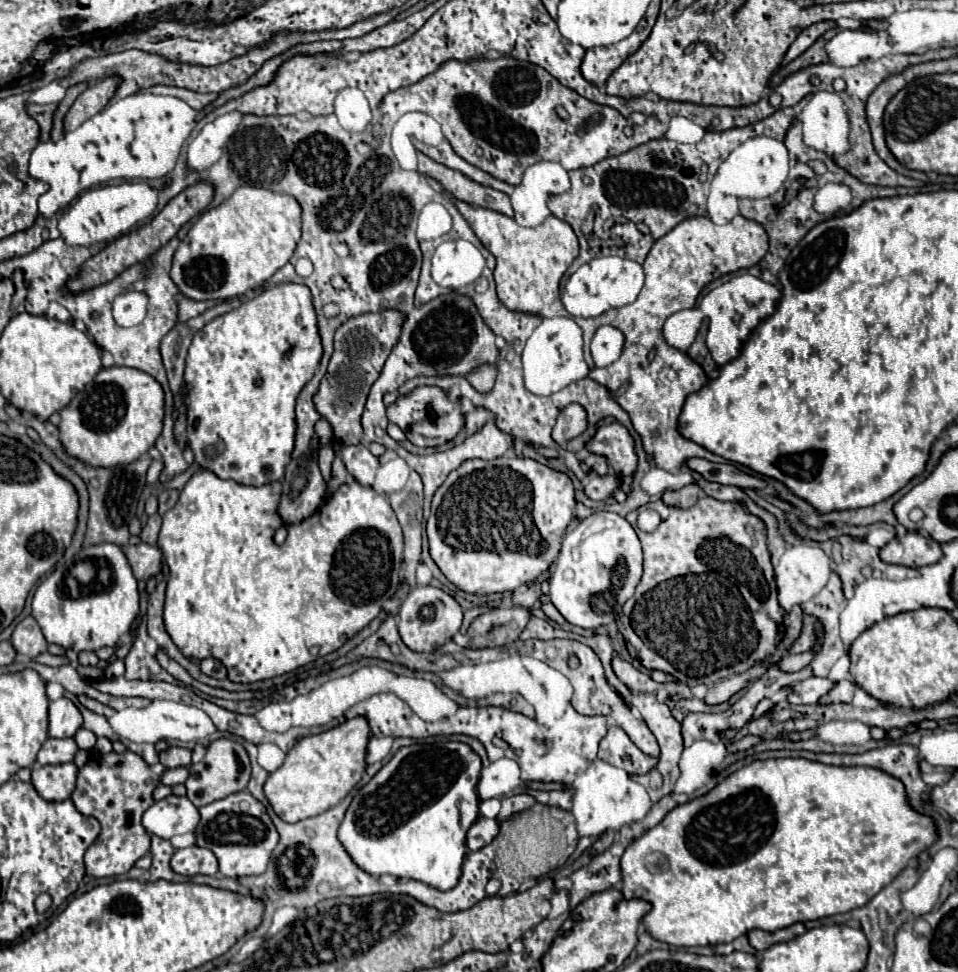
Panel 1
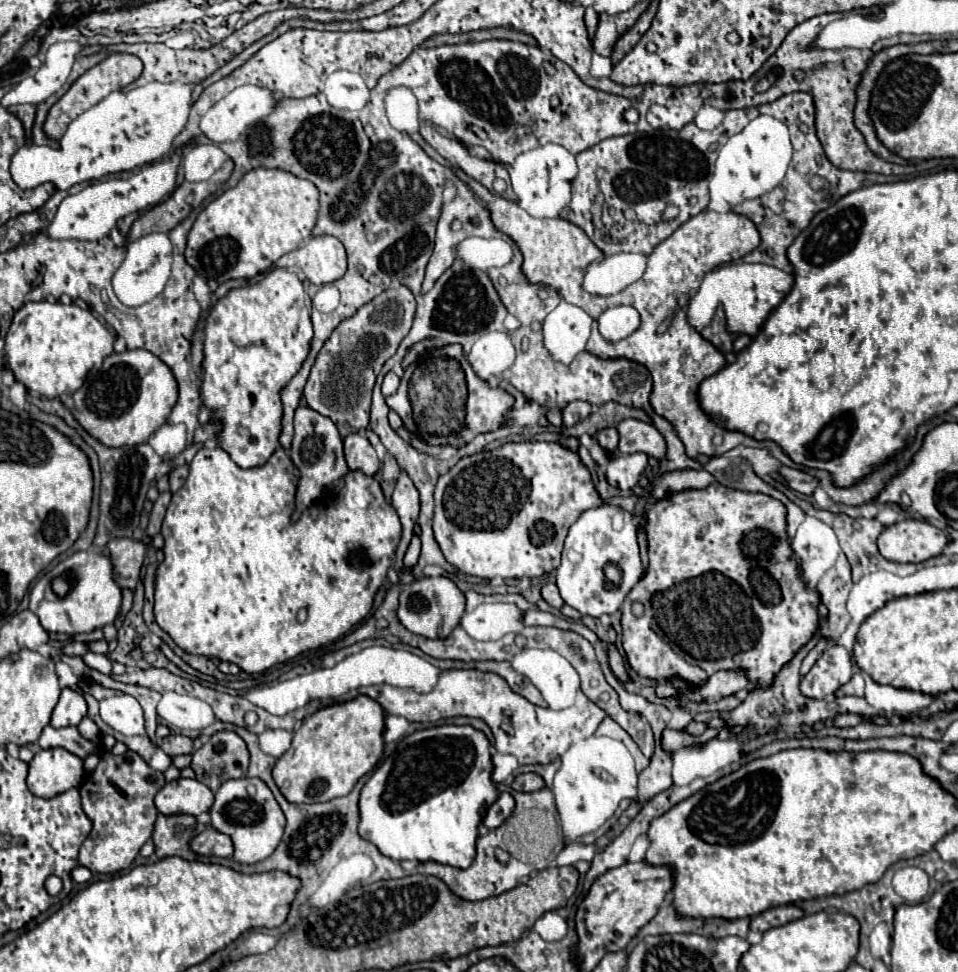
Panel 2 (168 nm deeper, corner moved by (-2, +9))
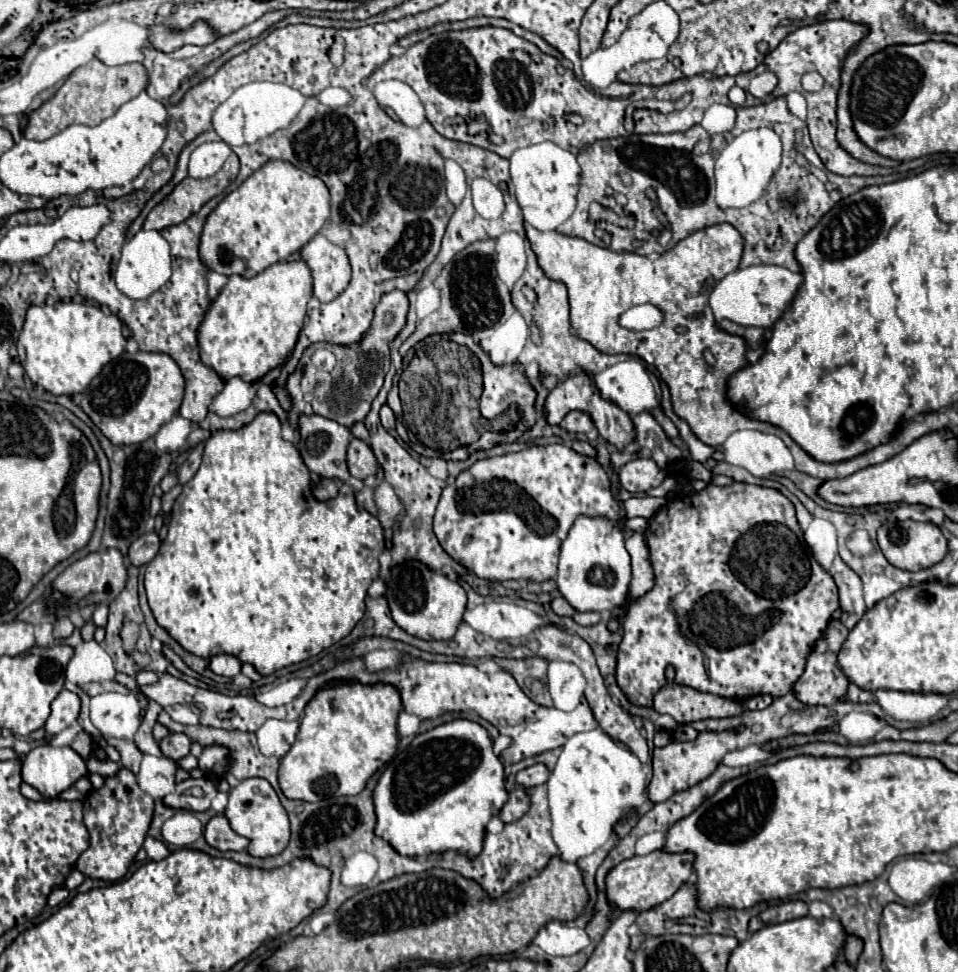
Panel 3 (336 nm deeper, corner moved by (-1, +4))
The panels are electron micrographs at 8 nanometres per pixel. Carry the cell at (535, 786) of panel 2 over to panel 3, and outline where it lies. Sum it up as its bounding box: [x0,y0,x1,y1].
[516,764,548,788]

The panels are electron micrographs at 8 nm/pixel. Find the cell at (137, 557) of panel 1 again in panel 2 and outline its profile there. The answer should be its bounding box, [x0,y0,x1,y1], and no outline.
[105,539,145,591]

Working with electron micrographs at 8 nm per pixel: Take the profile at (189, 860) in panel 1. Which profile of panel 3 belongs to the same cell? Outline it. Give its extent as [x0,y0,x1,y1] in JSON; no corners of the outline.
[204,814,248,852]

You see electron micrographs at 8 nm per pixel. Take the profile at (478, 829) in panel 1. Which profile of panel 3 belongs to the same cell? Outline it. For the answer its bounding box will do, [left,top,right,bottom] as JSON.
[500,788,530,824]

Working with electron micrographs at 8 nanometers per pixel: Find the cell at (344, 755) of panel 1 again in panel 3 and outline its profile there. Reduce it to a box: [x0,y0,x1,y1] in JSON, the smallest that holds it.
[278,682,402,802]

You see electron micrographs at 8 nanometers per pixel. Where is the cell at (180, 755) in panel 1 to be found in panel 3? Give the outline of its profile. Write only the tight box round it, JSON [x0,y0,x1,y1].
[160,734,192,762]

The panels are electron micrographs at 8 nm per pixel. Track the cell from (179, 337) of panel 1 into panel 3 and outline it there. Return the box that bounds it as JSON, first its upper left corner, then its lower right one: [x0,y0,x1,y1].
[302,234,350,302]

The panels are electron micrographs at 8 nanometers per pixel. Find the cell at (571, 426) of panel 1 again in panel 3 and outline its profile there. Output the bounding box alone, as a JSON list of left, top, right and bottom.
[558,410,594,434]

